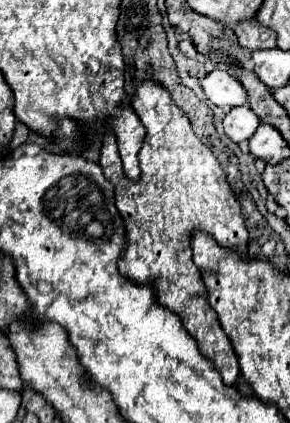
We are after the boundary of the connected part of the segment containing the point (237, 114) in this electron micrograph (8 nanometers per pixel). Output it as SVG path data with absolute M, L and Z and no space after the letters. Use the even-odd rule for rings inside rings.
M233 106L223 118L225 134L237 144L241 140L249 140L251 134L257 130L257 126L259 126L259 118L249 106Z

